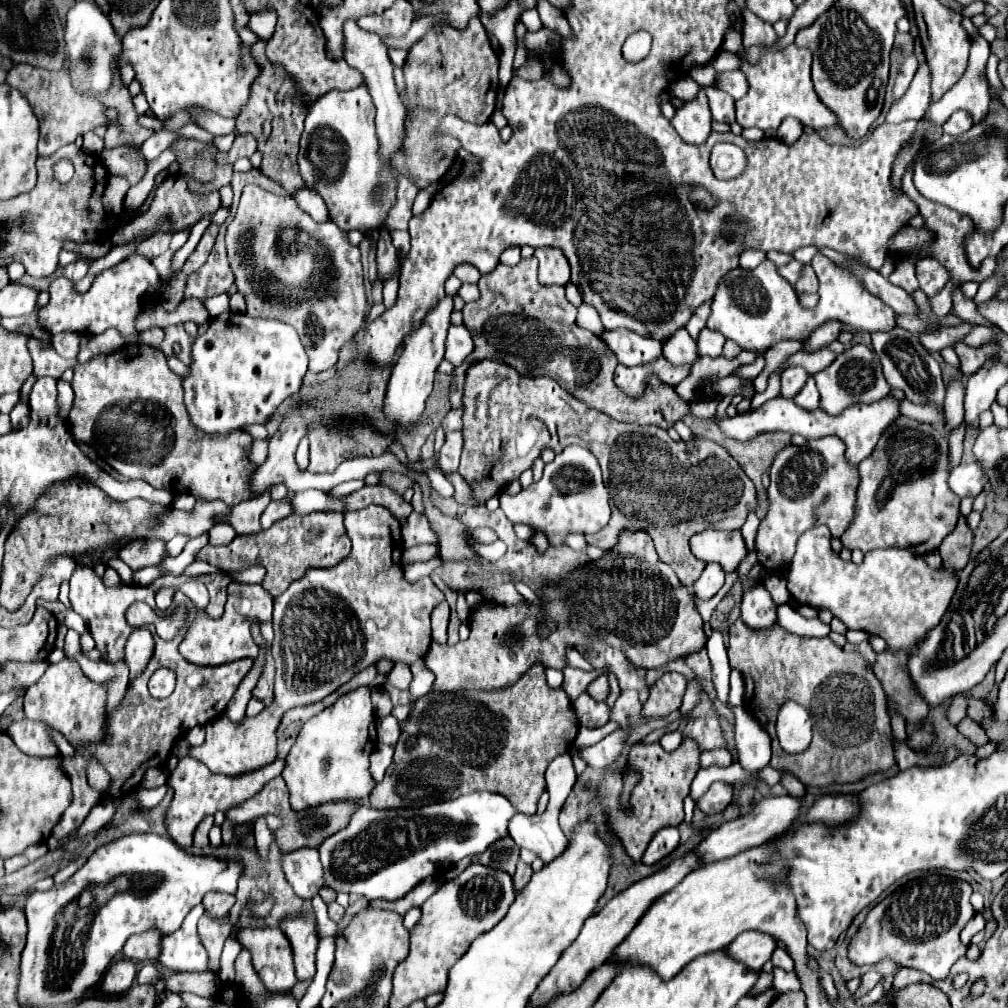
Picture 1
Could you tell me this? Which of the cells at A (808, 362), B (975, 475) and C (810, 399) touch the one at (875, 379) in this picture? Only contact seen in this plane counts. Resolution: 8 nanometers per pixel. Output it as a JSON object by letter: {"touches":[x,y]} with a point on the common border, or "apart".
{"A":{"touches":[826,366]},"B":"apart","C":{"touches":[817,389]}}

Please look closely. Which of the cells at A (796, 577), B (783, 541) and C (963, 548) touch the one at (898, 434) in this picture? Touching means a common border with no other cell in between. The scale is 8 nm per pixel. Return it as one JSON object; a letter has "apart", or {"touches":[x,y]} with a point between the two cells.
{"A":{"touches":[896,546]},"B":{"touches":[855,501]},"C":{"touches":[949,533]}}

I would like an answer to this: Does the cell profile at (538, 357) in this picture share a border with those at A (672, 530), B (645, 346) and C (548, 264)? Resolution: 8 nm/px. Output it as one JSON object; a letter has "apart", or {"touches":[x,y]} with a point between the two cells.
{"A":{"touches":[568,392]},"B":{"touches":[610,349]},"C":{"touches":[537,277]}}

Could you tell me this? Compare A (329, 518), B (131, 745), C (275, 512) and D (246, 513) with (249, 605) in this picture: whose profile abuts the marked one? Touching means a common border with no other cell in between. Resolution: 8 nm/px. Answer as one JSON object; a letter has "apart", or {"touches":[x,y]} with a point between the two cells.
{"A":{"touches":[267,590]},"B":{"touches":[201,665]},"C":"apart","D":"apart"}

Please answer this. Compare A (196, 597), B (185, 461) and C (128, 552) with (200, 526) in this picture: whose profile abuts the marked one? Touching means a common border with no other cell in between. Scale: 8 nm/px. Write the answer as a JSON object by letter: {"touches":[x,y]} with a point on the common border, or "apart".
{"A":"apart","B":{"touches":[215,499]},"C":{"touches":[153,537]}}

